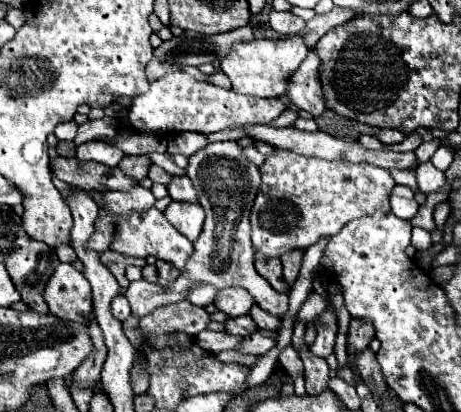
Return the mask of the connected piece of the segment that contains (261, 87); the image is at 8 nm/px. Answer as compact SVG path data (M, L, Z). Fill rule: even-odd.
M290 37L288 41L272 41L272 39L256 39L244 45L236 45L228 57L222 59L220 67L232 81L232 89L240 95L254 95L254 97L268 97L268 95L286 95L288 81L294 71L300 67L304 57L308 55L308 47L304 45L302 37Z

